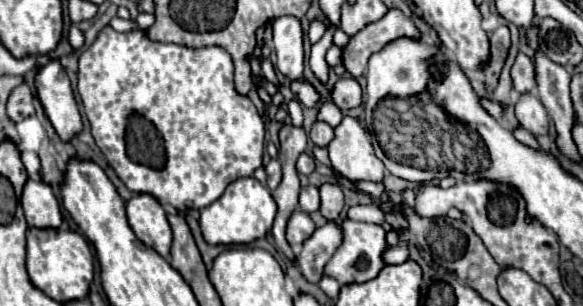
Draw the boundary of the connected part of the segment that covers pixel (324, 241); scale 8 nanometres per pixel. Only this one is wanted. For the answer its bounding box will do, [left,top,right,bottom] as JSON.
[299,221,341,283]

